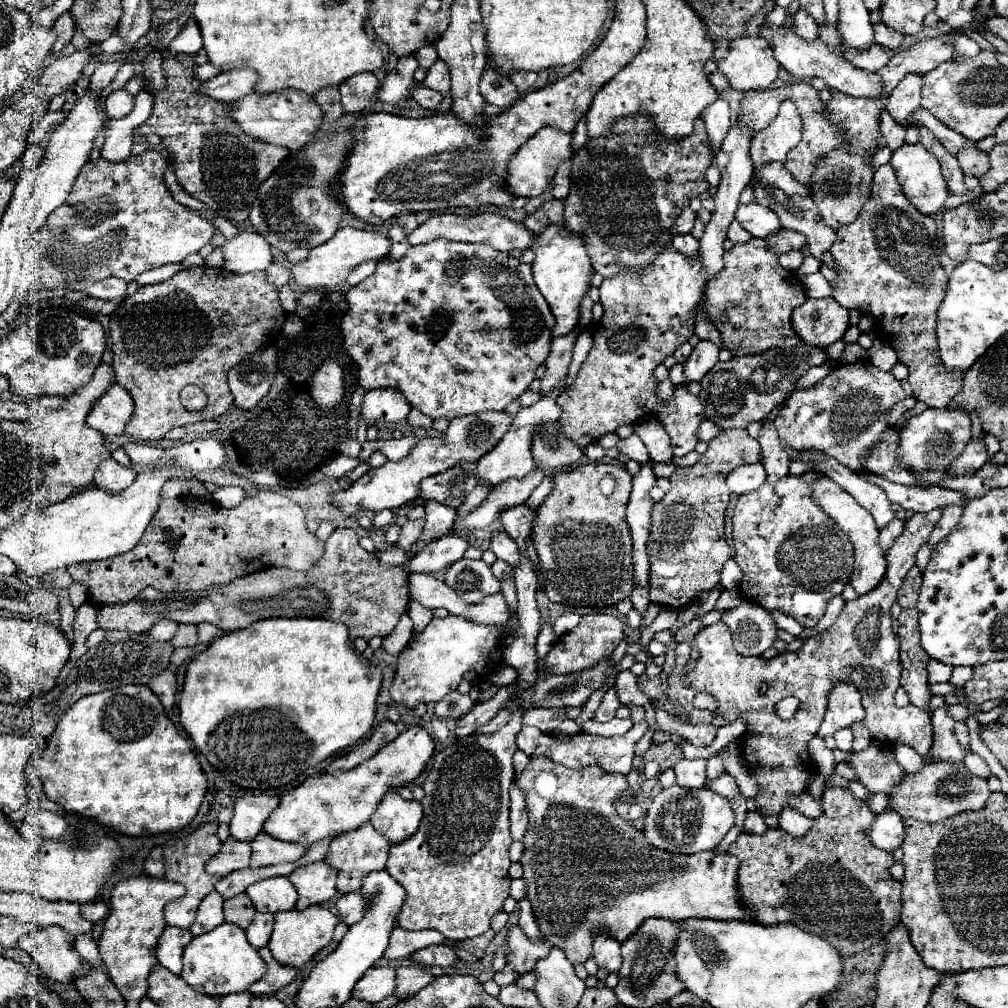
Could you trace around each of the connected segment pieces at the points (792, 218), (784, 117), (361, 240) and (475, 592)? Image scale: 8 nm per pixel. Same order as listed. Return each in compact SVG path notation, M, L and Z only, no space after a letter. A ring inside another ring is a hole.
M766 165L766 169L762 169L762 177L758 177L758 181L752 181L750 187L754 191L754 203L764 205L774 213L778 213L784 229L800 231L808 237L808 249L812 257L820 259L824 251L830 251L832 243L836 241L836 233L822 223L806 185L802 185L800 181L794 181L794 177L790 177L790 171L784 165Z
M782 101L778 117L770 121L770 127L758 131L758 135L752 137L750 157L754 161L754 171L758 173L766 161L784 163L786 153L798 145L800 137L802 119L798 117L798 109L794 107L794 101Z
M342 227L338 233L326 241L320 247L314 247L308 255L308 259L302 265L292 267L292 277L298 285L308 289L324 289L324 287L336 287L346 281L350 271L366 261L378 261L384 259L390 253L390 239L376 231L366 229L354 229L354 227Z
M460 559L446 571L446 583L450 589L458 593L466 603L478 603L490 593L500 591L498 579L492 575L490 565L486 565L482 559Z

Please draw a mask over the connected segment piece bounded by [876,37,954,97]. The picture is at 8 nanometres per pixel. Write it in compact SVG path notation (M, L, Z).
M934 37L934 39L922 39L916 45L912 45L906 51L898 51L886 67L882 67L878 77L882 77L882 85L886 85L886 97L902 77L914 73L914 75L926 75L940 63L952 59L954 49L950 47L950 41L946 37Z

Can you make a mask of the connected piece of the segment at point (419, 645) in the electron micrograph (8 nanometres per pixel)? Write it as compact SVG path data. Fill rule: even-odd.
M458 615L432 619L422 635L412 637L400 651L398 671L390 689L392 699L412 709L418 703L440 701L448 693L456 691L466 671L476 673L478 677L496 673L502 665L502 649L498 649L500 641L502 637L498 637L498 629L494 629L494 625L478 625Z

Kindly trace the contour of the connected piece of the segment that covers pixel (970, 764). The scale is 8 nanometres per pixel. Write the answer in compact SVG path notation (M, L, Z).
M972 751L966 755L964 765L966 765L968 771L972 771L972 775L982 775L982 777L986 777L986 779L992 775L992 773L990 773L990 767L986 765L986 761L984 761L980 755L972 753Z

